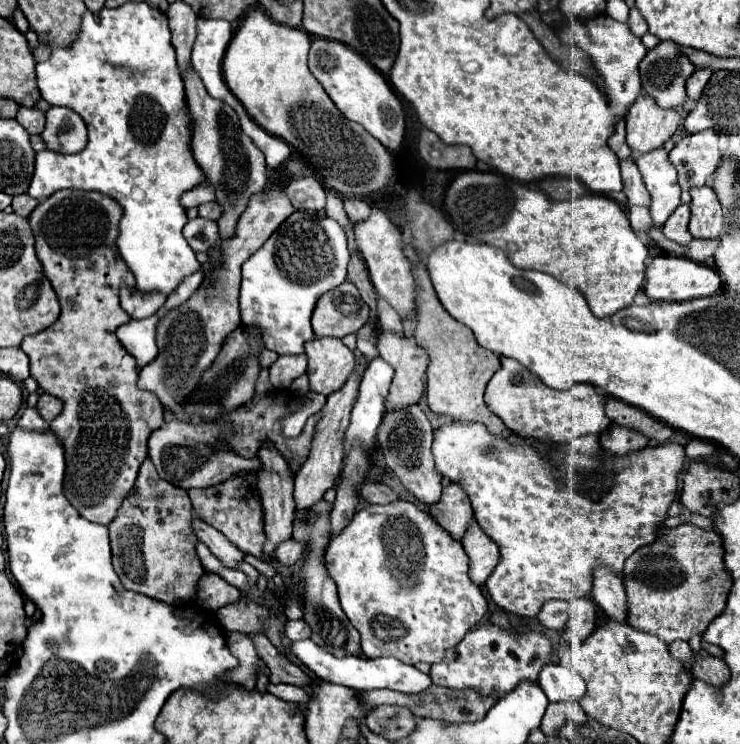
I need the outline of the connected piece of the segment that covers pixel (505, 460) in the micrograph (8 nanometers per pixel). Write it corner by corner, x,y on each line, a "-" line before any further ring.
451,421
441,425
439,429
435,429
433,435
433,455
435,455
435,467
437,473
447,479
449,483
457,483
463,487
463,491
467,493
467,497
471,499
473,511
475,511
475,519
481,525
481,529
497,543
499,553
501,553
501,561
495,567
495,571
491,573
491,577
487,579
485,587
491,595
491,599
503,607
505,611
511,611
515,615
521,617
537,617
541,605
549,599
563,599
563,601
571,601
575,597
589,597
591,595
591,587
593,587
593,571
595,567
609,567
615,575
621,577
623,573
623,565
625,559
635,553
639,547
643,545
651,545
657,535
663,531
663,521
667,519
667,509
673,503
673,499
677,497
677,479
679,479
679,471
683,469
685,463
685,451
681,445
677,443
663,443
657,447
645,447
639,451
629,451
625,455
587,455
587,453
577,453
577,451
565,451
565,449
537,449
529,439
529,437
521,437
523,443
511,443
507,437
503,435
493,435
485,429
485,425
481,423
465,423
465,421

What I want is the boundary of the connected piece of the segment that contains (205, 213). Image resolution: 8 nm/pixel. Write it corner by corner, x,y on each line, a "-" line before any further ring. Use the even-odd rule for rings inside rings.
213,201
203,203
203,205
199,205
197,209
199,209
199,217
203,217
203,219
213,219
213,221
217,221
217,217
221,215
221,209
217,209
217,203
213,203

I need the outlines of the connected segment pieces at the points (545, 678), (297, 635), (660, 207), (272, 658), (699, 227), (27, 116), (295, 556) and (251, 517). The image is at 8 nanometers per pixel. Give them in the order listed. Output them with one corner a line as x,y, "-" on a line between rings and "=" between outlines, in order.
549,663
541,671
539,687
545,691
551,703
561,703
561,701
579,703
585,697
585,681
577,673
557,663
=
301,619
299,621
287,621
285,623
285,637
289,637
291,641
299,641
299,639
307,639
309,633
309,625
305,625
=
663,147
637,155
633,161
643,175
647,191
651,193
651,217
655,225
661,227
681,203
677,169
671,165
667,151
=
247,633
249,639
255,643
255,649
259,653
259,657
265,661
265,665
269,667
271,675
269,675
269,681
271,683
289,683
289,685
297,685
297,687
307,687
311,685
311,677
309,673
287,661
273,645
271,641
263,635
263,633
=
709,185
691,189
691,221
689,231
699,239
713,239
723,225
723,213
719,197
=
21,107
19,109
19,113
17,113
17,117
15,117
17,121
19,121
19,125
23,125
29,133
41,133
43,131
43,127
45,127
45,115
39,111
39,109
27,109
27,107
=
289,539
289,541
283,541
275,547
271,559
289,567
289,565
295,565
303,557
303,553
305,553
305,549
301,549
301,545
297,545
297,541
=
237,475
237,477
231,477
223,483
219,483
219,485
205,487
205,489
189,489
189,497
191,497
197,517
201,517
205,523
215,527
217,531
221,531
243,553
255,555
257,559
265,559
265,553
263,553
263,547
267,541
265,513
263,513
259,497
245,483
243,477

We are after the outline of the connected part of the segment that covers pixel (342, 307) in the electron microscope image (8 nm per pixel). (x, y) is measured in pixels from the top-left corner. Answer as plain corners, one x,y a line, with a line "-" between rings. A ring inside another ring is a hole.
351,281
327,291
313,311
317,337
345,337
369,321
369,307

